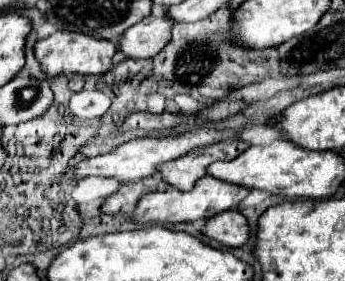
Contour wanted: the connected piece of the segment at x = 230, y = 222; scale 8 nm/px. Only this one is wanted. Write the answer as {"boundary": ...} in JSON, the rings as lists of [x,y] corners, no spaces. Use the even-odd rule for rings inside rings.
{"boundary":[[[226,211],[216,217],[210,217],[204,227],[204,233],[224,245],[240,247],[250,239],[250,225],[242,213]]]}

